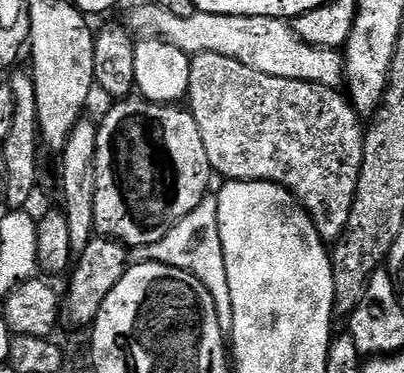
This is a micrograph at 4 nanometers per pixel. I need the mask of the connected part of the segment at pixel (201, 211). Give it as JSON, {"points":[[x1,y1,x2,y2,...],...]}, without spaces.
{"points":[[209,194,187,218,183,218,159,242,135,248,129,252,129,264,166,264,179,270,189,272,203,286,207,286,207,294,211,294,211,302,215,302,215,314,219,314,219,330,232,333,231,318,231,286,227,286,227,262,223,262,223,242,219,238,219,210,216,195]]}

